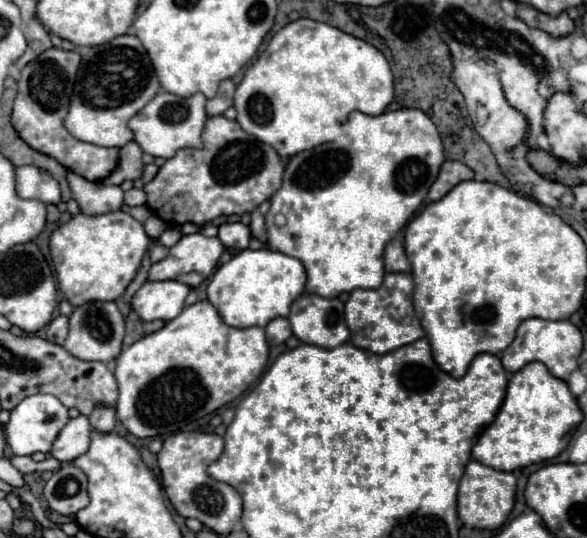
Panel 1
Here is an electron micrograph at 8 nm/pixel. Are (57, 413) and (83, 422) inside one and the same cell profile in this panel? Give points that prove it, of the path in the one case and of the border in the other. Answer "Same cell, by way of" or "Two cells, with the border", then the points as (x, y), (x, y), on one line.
Two cells, with the border (50, 455), (50, 453), (52, 452), (53, 444), (55, 443), (55, 440), (57, 439), (59, 432), (61, 432), (61, 430), (69, 423), (70, 418)

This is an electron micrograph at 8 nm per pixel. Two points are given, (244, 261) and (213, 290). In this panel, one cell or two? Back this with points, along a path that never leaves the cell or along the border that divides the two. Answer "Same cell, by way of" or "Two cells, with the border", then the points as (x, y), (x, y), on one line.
Same cell, by way of (228, 276)

